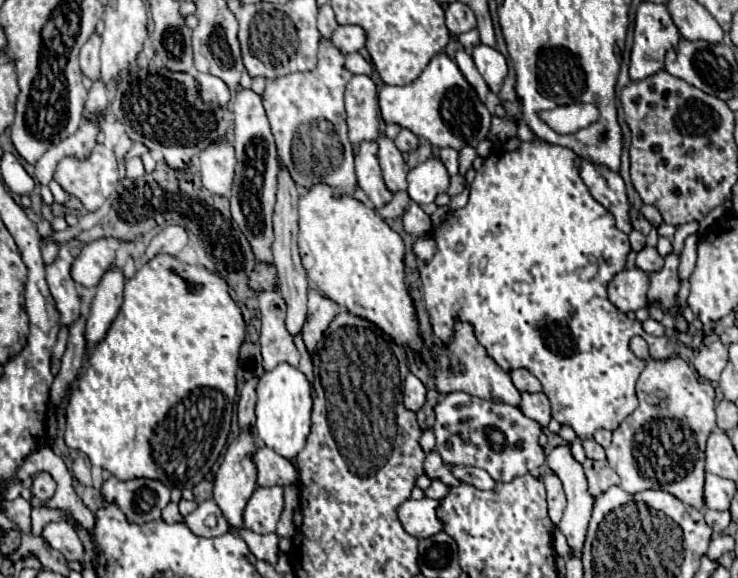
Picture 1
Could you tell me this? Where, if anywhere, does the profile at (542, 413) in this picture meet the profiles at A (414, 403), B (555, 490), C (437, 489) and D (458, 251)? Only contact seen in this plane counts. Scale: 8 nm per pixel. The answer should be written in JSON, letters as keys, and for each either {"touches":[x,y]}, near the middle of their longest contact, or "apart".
{"A":"apart","B":"apart","C":"apart","D":{"touches":[548,401]}}

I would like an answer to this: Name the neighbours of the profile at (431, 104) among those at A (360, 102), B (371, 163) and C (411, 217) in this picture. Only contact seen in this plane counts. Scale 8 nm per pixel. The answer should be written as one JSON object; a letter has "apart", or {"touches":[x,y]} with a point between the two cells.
{"A":{"touches":[379,107]},"B":"apart","C":"apart"}

